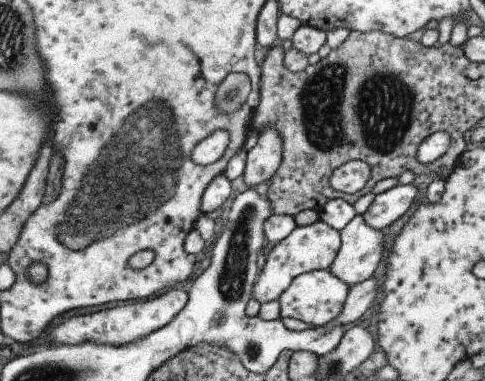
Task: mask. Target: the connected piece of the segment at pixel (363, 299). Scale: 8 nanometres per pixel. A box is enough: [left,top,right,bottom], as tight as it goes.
[326,276,377,327]

